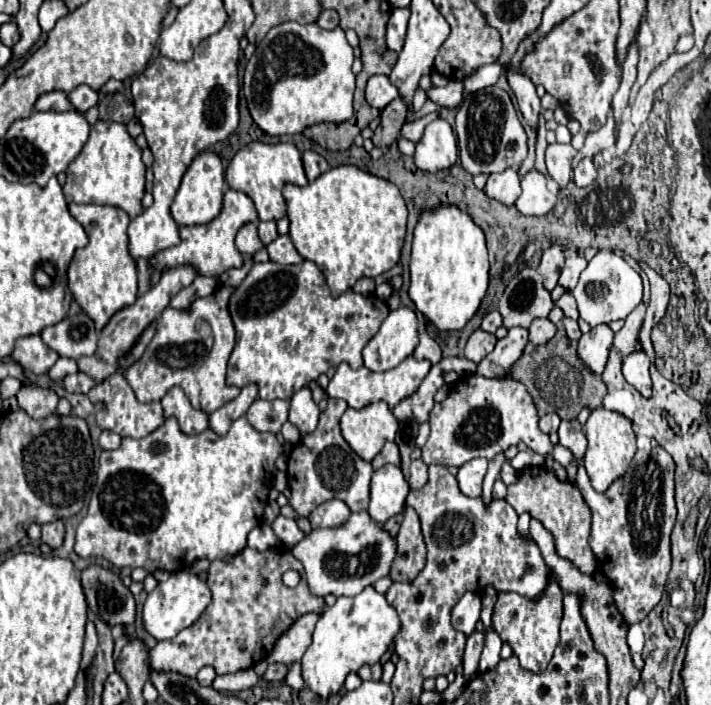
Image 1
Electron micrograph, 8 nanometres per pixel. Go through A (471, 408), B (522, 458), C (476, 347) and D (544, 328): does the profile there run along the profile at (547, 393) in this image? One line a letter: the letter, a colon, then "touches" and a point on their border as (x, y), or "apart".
A: touches (527, 392)
B: apart
C: apart
D: touches (547, 341)

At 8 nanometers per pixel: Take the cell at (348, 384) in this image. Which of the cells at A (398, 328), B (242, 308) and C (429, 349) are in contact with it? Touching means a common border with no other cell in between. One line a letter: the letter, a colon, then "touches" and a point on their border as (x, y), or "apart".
A: touches (388, 368)
B: touches (349, 365)
C: touches (422, 360)

